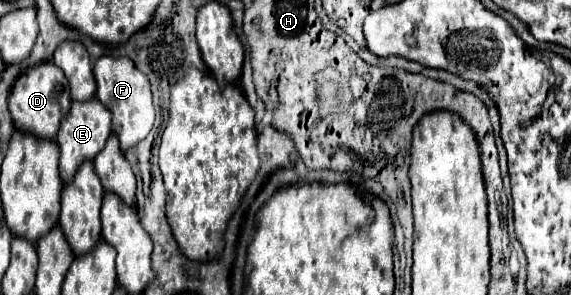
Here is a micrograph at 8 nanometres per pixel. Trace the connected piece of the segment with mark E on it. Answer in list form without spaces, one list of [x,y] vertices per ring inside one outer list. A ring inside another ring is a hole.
[[[91,98],[87,102],[75,102],[75,100],[71,102],[71,110],[67,112],[67,118],[63,118],[59,134],[55,138],[59,146],[59,172],[65,184],[71,182],[77,166],[83,160],[95,158],[95,154],[105,146],[109,134],[111,134],[111,112],[97,98]]]

